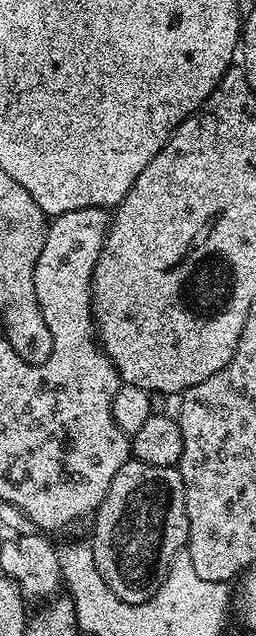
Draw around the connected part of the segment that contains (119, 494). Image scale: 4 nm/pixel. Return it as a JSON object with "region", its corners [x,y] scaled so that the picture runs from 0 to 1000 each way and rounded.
{"region":[[[504,722],[441,747],[410,785],[363,808],[371,833],[355,838],[348,855],[375,895],[438,929],[504,950],[551,950],[617,929],[660,903],[664,887],[695,868],[727,865],[738,847],[738,810],[723,803],[723,766],[684,734],[613,734],[582,728]]]}

